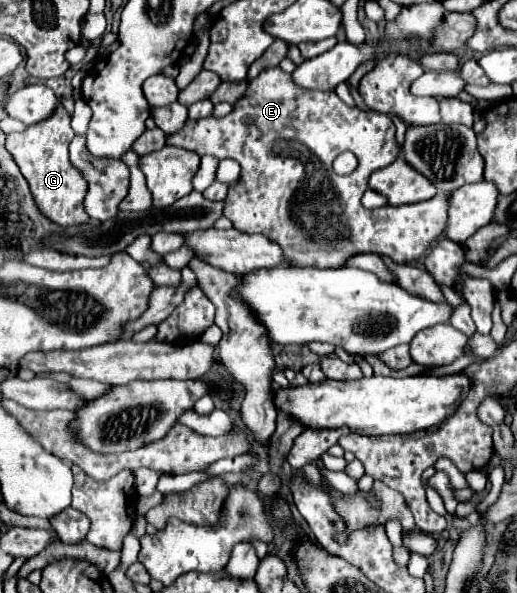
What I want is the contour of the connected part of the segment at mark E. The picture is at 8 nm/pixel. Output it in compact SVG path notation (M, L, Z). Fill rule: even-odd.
M279 66L267 68L257 78L249 80L245 94L239 102L235 102L227 116L187 120L179 132L167 136L167 144L197 152L199 156L211 154L219 160L237 160L241 164L241 176L229 186L225 216L241 232L269 236L269 240L283 248L285 256L295 266L339 268L355 252L385 254L399 264L407 264L421 258L431 244L443 236L443 228L447 226L449 194L437 194L431 200L403 206L383 206L375 210L363 208L361 196L363 186L367 186L369 180L369 170L389 166L399 156L401 146L395 140L395 124L381 112L363 112L359 108L347 106L333 90L313 92L299 88L293 84L291 74L285 74ZM347 150L357 156L359 164L351 174L339 176L333 172L331 164L341 152Z

